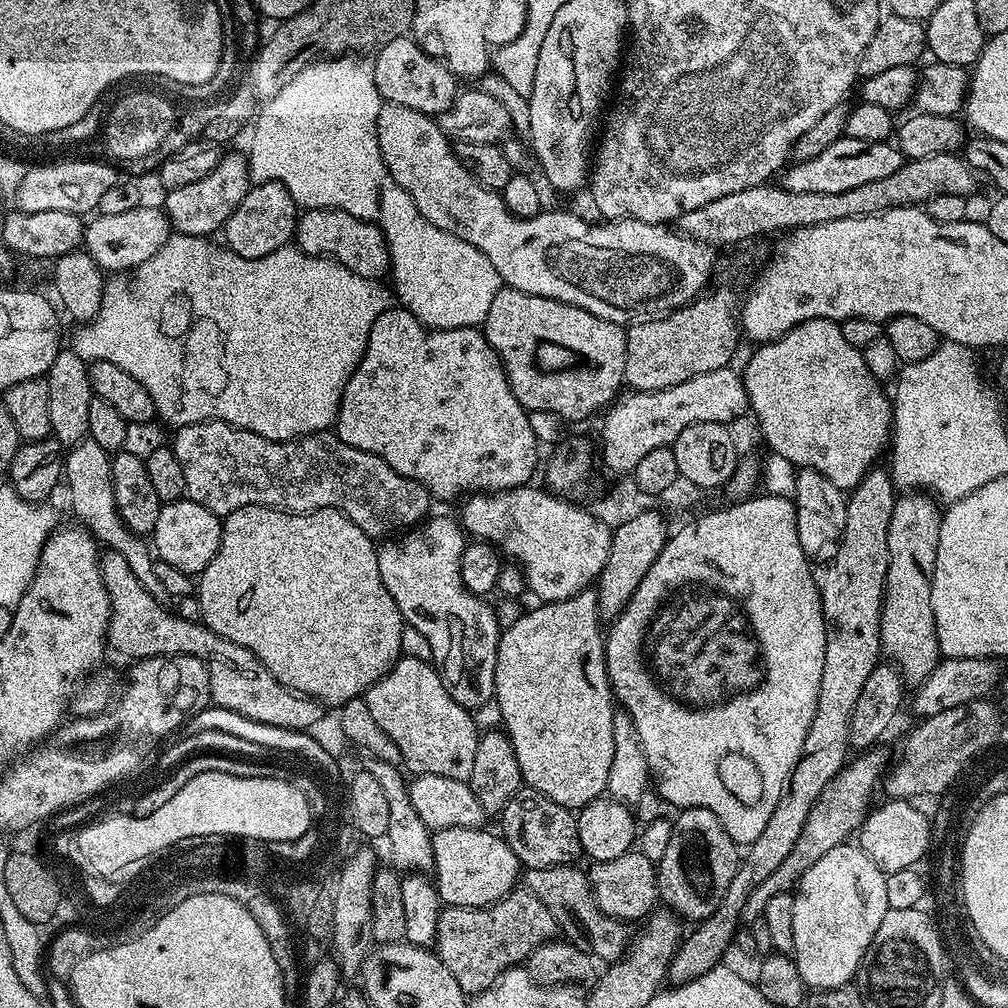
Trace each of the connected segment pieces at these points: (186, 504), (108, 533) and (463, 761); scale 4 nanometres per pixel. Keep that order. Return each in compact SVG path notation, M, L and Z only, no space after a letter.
M185 498L169 504L161 504L158 522L154 522L154 530L150 534L150 544L159 559L165 560L170 566L174 566L174 570L182 570L187 576L196 578L206 570L206 566L210 566L210 558L214 558L214 554L218 554L221 538L221 517L214 515L210 510L206 510L206 506Z
M85 438L81 444L73 444L67 449L64 457L64 479L63 483L68 484L68 500L72 503L72 512L97 536L95 539L99 541L105 549L122 554L122 558L126 558L130 570L134 570L134 578L138 578L138 582L142 582L142 586L156 600L164 602L169 599L166 586L162 586L158 574L154 574L154 552L150 547L149 541L143 535L131 532L126 526L126 522L120 516L120 511L116 505L116 495L114 494L114 478L112 477L112 456L106 450L102 450L102 446L98 446L98 442Z
M401 655L395 666L381 680L374 682L374 686L368 688L362 699L366 706L370 706L370 715L377 720L378 726L382 726L382 730L386 730L390 738L394 738L403 767L409 773L417 776L442 774L442 778L471 781L478 739L476 723L472 721L472 712L469 709L450 698L450 694L442 686L442 678L431 663Z

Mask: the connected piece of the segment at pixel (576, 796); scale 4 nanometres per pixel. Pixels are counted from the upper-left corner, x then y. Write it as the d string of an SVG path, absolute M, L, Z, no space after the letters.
M585 590L565 600L540 602L535 606L537 608L520 614L512 626L501 631L496 655L496 669L494 670L494 686L496 687L494 698L498 702L498 707L502 709L503 731L508 733L510 742L514 746L514 754L518 758L521 781L527 787L541 792L546 798L550 798L562 806L579 810L585 804L592 800L599 800L601 796L605 795L610 778L610 761L614 759L614 697L612 684L608 680L608 667L604 661L605 633L602 631L598 598L595 591Z

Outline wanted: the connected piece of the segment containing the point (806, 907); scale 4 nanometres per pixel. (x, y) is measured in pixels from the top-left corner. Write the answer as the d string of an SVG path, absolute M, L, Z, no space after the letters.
M845 842L822 854L822 858L818 858L818 862L806 870L794 888L794 946L791 955L798 966L798 974L802 974L802 982L812 990L840 988L855 981L864 951L870 942L874 942L874 934L878 934L878 926L882 926L882 918L886 918L889 910L885 873L880 871L877 864L870 862L861 848L853 845L851 848L850 845Z

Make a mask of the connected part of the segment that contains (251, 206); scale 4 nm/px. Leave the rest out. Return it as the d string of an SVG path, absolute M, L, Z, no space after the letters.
M267 180L261 184L252 184L246 198L242 198L234 214L230 214L230 218L224 223L223 243L242 258L266 258L266 254L274 254L274 250L289 247L296 234L297 219L298 206L290 190L286 190L282 182Z

